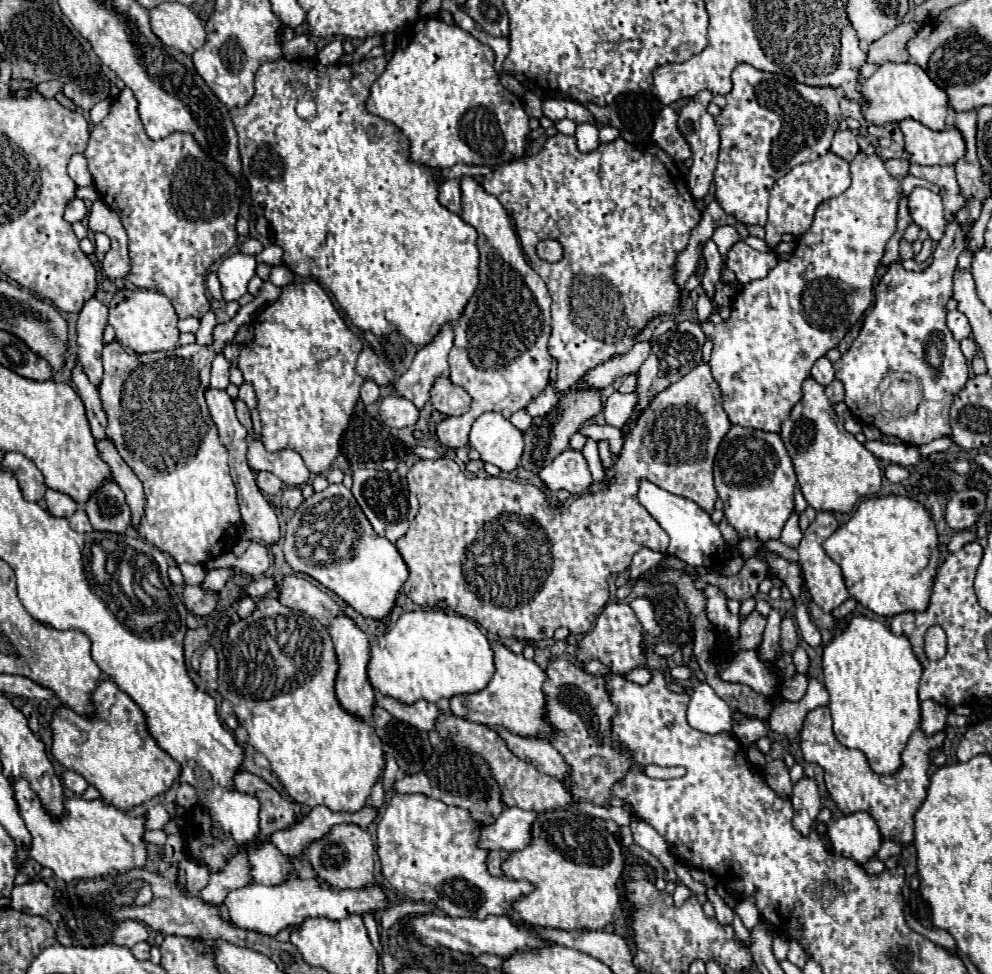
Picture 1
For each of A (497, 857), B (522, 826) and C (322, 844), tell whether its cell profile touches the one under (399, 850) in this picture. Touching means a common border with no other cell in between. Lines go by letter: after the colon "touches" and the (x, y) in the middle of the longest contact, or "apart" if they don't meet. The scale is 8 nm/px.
A: touches (489, 870)
B: touches (479, 840)
C: touches (375, 850)

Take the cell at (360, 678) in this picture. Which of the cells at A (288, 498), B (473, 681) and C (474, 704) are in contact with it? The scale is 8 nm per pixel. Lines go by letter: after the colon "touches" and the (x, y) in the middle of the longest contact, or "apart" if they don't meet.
A: apart
B: touches (367, 669)
C: apart

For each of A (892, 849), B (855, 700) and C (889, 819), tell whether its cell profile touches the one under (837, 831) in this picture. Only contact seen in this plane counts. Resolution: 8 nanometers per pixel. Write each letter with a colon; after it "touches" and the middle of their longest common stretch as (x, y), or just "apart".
A: touches (879, 847)
B: apart
C: touches (871, 817)

